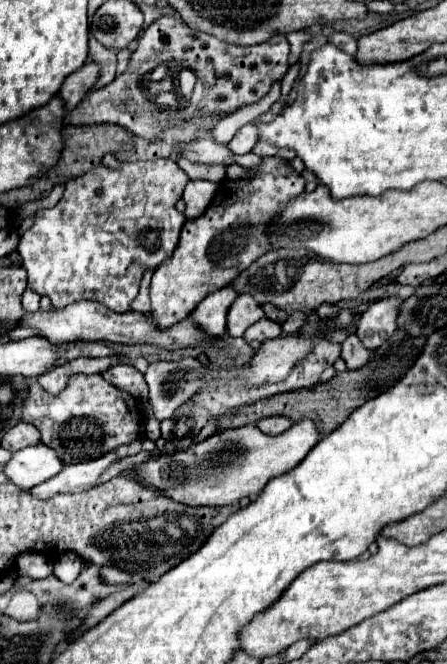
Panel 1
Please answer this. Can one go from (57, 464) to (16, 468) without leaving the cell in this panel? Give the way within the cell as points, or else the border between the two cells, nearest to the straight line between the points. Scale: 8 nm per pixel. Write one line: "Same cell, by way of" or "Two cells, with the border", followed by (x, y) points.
Same cell, by way of (17, 469)

